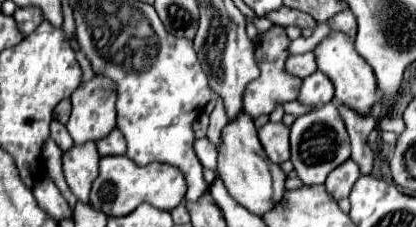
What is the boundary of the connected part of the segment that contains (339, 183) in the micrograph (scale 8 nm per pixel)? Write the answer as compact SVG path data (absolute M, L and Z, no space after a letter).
M347 159L345 163L341 163L341 167L335 167L335 169L329 173L329 177L327 177L327 181L325 181L325 187L327 187L327 191L333 195L333 199L339 201L339 199L343 199L343 197L349 197L351 187L353 187L353 183L357 181L359 175L361 175L361 171L359 171L357 163L355 163L353 159Z

